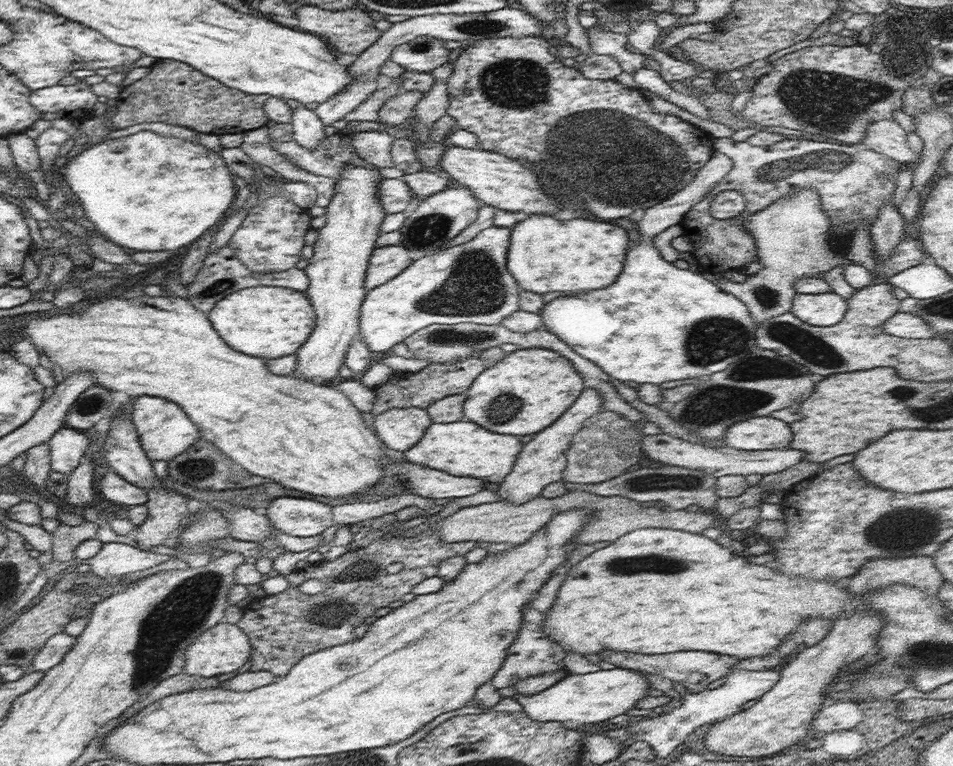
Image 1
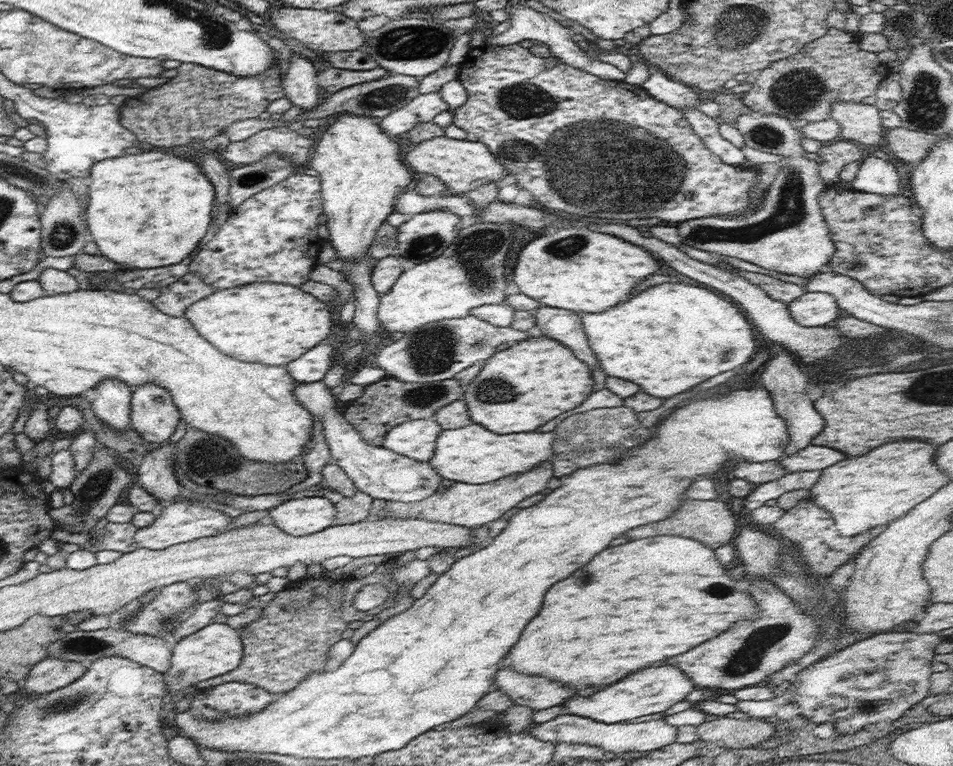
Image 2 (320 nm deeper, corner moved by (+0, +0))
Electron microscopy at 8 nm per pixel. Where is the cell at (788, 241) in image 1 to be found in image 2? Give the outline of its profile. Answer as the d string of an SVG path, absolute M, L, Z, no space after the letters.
M751 111L750 114L742 114L737 119L737 129L742 133L745 145L757 151L770 152L784 156L785 163L781 166L775 179L771 182L763 199L762 206L754 209L751 215L746 217L706 217L694 218L692 220L678 223L677 229L682 244L687 244L695 249L703 250L714 255L734 256L746 262L752 262L766 270L775 270L780 274L794 274L808 278L819 273L820 267L828 265L836 252L832 238L829 235L827 222L822 216L818 197L826 187L823 178L819 175L819 164L806 157L806 150L802 147L800 140L803 132L794 128L793 120L778 116L778 114L760 114Z

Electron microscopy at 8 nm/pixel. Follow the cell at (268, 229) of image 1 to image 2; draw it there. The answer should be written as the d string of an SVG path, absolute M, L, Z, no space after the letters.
M302 171L296 172L290 175L286 180L274 184L268 188L263 188L260 192L253 194L250 198L247 198L239 204L237 207L232 208L228 214L226 221L222 223L218 234L198 252L192 256L192 262L190 262L190 272L197 272L206 284L212 287L213 292L218 290L226 290L228 288L234 288L234 286L240 286L240 284L250 284L250 282L278 282L278 284L292 284L292 286L301 286L305 282L308 282L310 278L310 272L317 266L317 258L323 246L324 240L319 235L319 223L318 216L323 213L323 198L321 195L321 178L320 175L311 176L305 174Z

